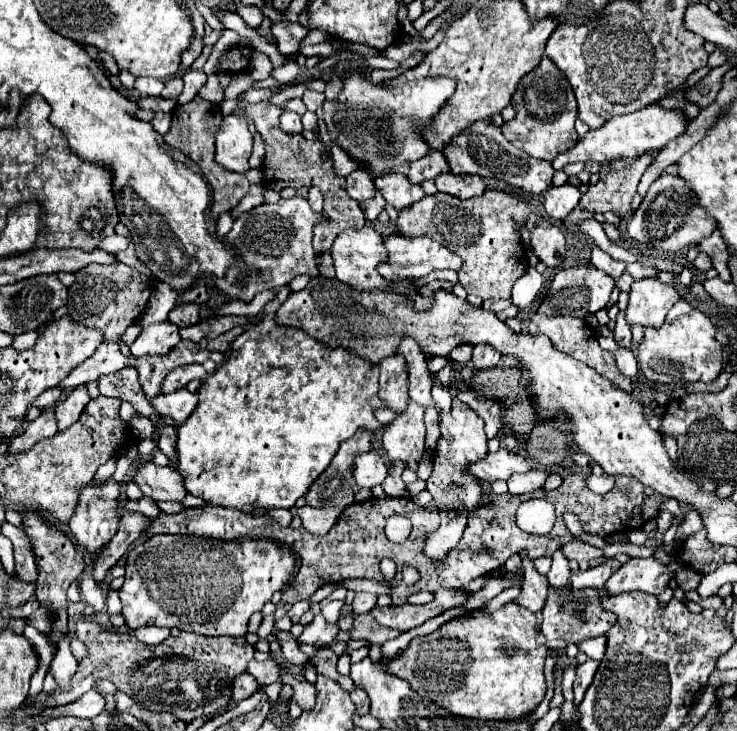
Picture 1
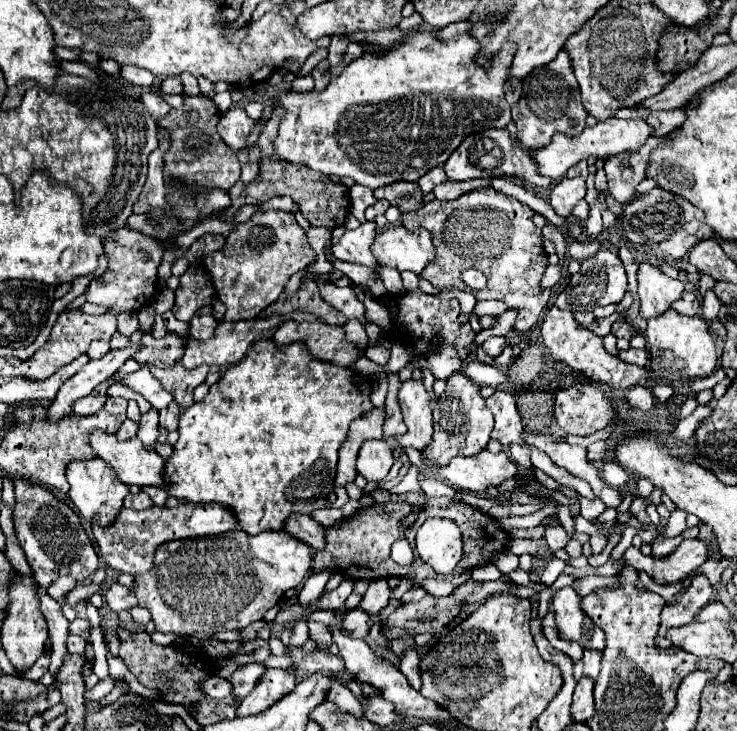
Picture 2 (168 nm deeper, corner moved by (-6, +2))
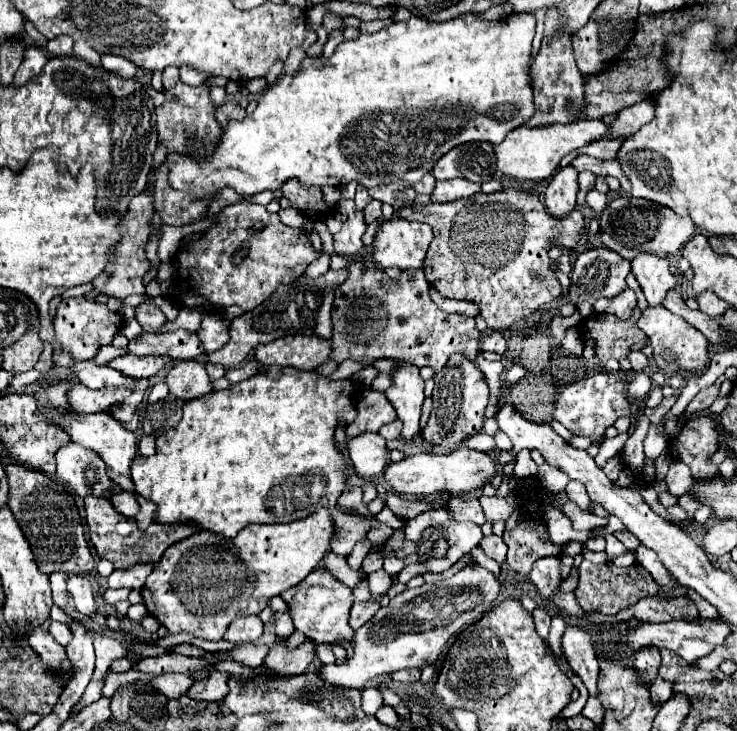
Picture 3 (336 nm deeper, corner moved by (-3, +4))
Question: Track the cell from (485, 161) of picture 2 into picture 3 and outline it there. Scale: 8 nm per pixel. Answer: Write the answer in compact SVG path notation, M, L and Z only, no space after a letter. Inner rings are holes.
M468 142L444 154L432 168L436 180L466 178L470 182L488 182L496 172L496 156L490 142Z

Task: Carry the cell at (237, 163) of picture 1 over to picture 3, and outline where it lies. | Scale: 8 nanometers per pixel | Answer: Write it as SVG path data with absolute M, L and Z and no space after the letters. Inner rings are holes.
M234 98L226 100L222 106L218 106L218 108L216 108L216 118L218 118L220 126L226 126L228 118L236 118L236 120L242 120L244 116L246 116L246 112L240 108L240 104L238 104Z

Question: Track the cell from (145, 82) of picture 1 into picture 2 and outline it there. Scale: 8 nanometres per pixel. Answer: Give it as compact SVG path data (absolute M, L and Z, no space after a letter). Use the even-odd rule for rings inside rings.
M121 66L121 76L127 82L141 86L141 88L153 88L153 84L155 84L155 76L139 66Z

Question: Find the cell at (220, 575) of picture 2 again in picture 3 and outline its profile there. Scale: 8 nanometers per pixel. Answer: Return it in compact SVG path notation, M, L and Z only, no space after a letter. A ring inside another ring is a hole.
M328 508L290 524L246 526L234 538L196 532L164 552L142 588L144 604L170 634L190 632L196 638L216 642L234 618L260 614L268 606L268 598L300 584L330 552L334 532ZM254 592L256 608L250 608Z

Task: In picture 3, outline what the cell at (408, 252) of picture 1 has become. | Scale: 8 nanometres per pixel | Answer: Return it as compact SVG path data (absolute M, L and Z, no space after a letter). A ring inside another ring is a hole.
M390 218L384 220L378 228L378 234L374 238L374 262L380 268L390 268L390 266L398 266L398 268L412 268L412 266L422 266L426 250L432 242L434 234L432 228L428 224L420 224L420 222L408 222L404 218Z

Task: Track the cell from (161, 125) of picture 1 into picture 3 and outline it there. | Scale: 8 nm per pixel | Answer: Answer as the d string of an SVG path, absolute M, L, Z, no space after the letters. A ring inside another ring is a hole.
M140 192L136 198L132 198L132 202L128 206L128 214L120 222L122 242L116 246L116 262L108 264L104 274L100 274L96 278L96 282L92 282L94 290L104 292L104 294L114 296L114 298L120 298L120 300L124 300L130 294L144 294L146 292L146 288L142 284L142 276L150 270L150 262L146 258L146 244L148 244L152 214L154 214L152 196L148 196L146 192Z

